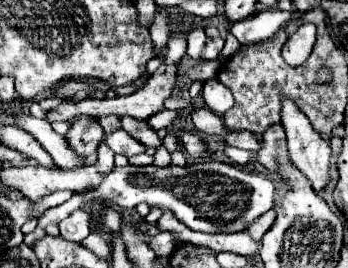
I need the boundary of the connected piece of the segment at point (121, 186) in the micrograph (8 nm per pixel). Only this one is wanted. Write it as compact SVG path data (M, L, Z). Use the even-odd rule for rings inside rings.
M204 161L204 163L192 163L184 167L114 167L104 181L90 191L74 193L66 203L50 209L44 213L42 219L38 219L38 225L34 233L24 237L26 245L32 245L32 241L44 237L44 227L48 223L60 223L66 219L72 211L90 205L94 199L106 199L108 203L130 211L138 203L146 201L150 207L170 209L176 213L176 217L186 223L192 231L202 233L238 233L244 231L244 225L252 223L256 217L266 213L274 207L274 185L272 181L262 173L246 173L244 169L220 163L220 161Z

